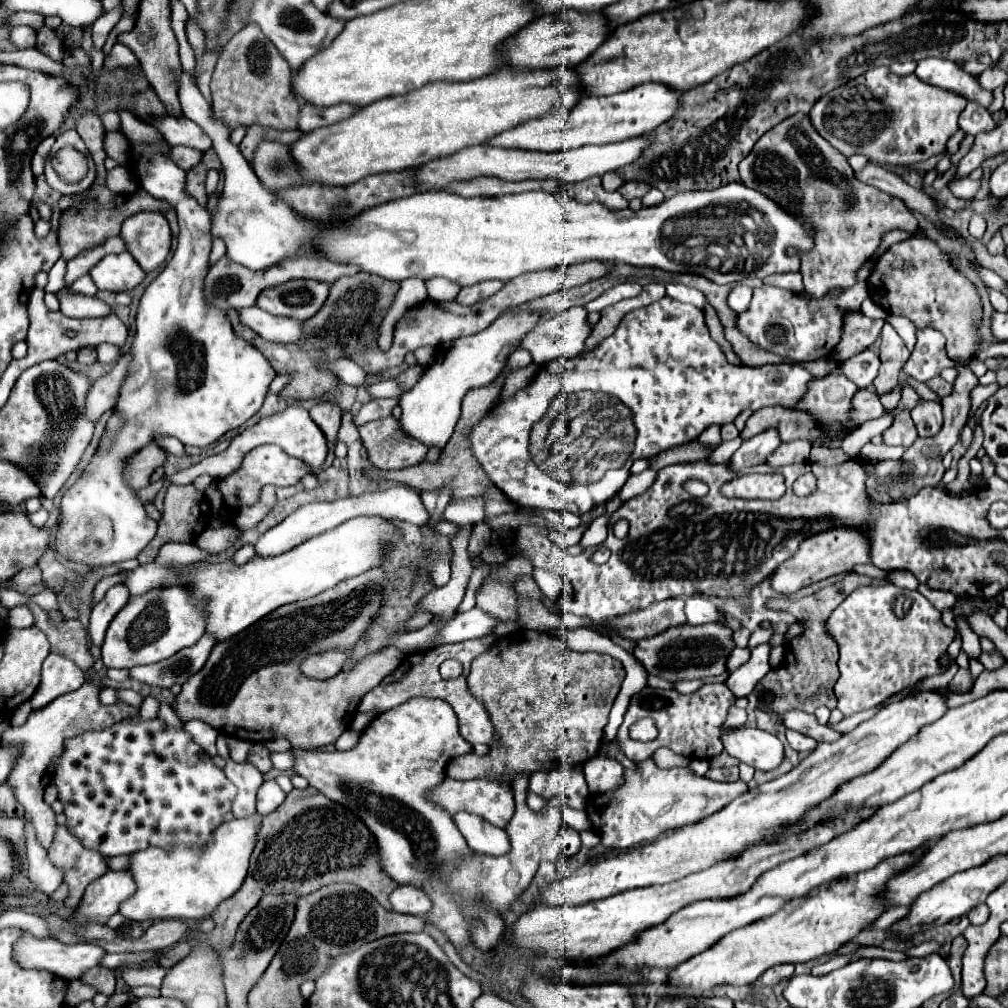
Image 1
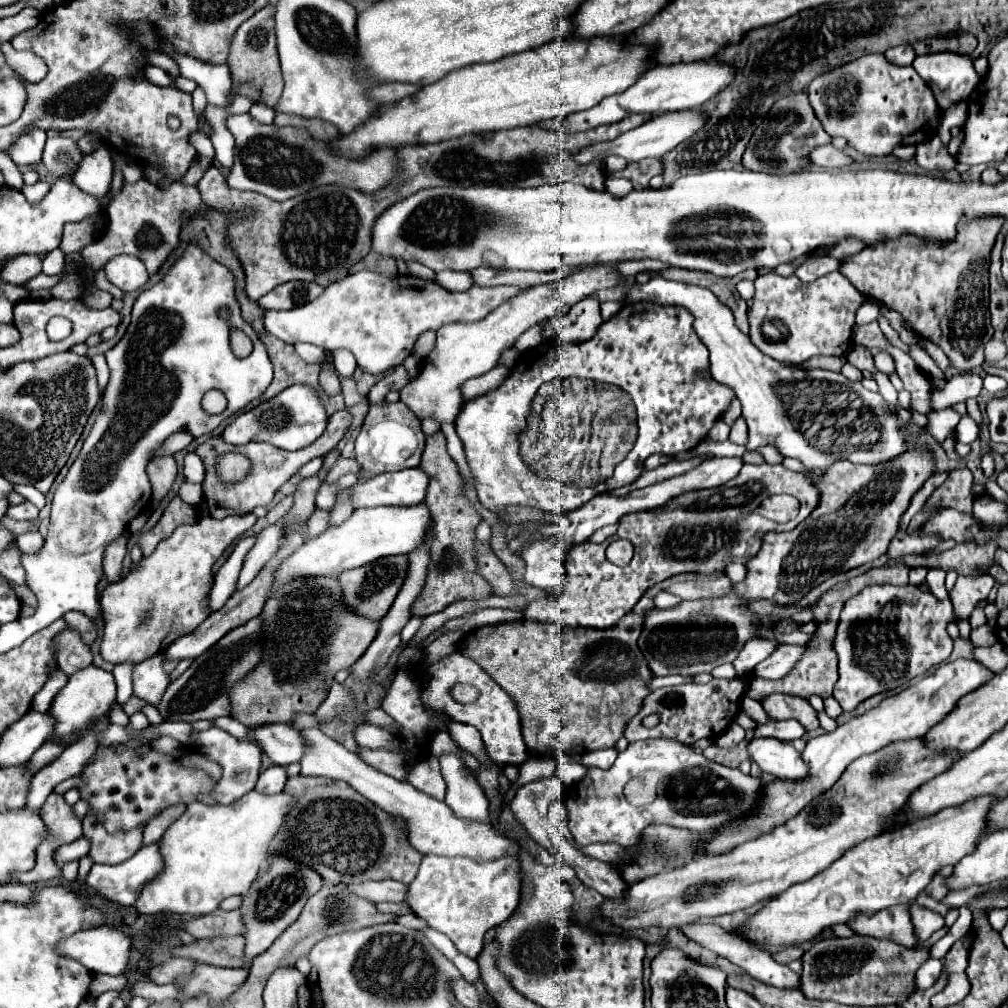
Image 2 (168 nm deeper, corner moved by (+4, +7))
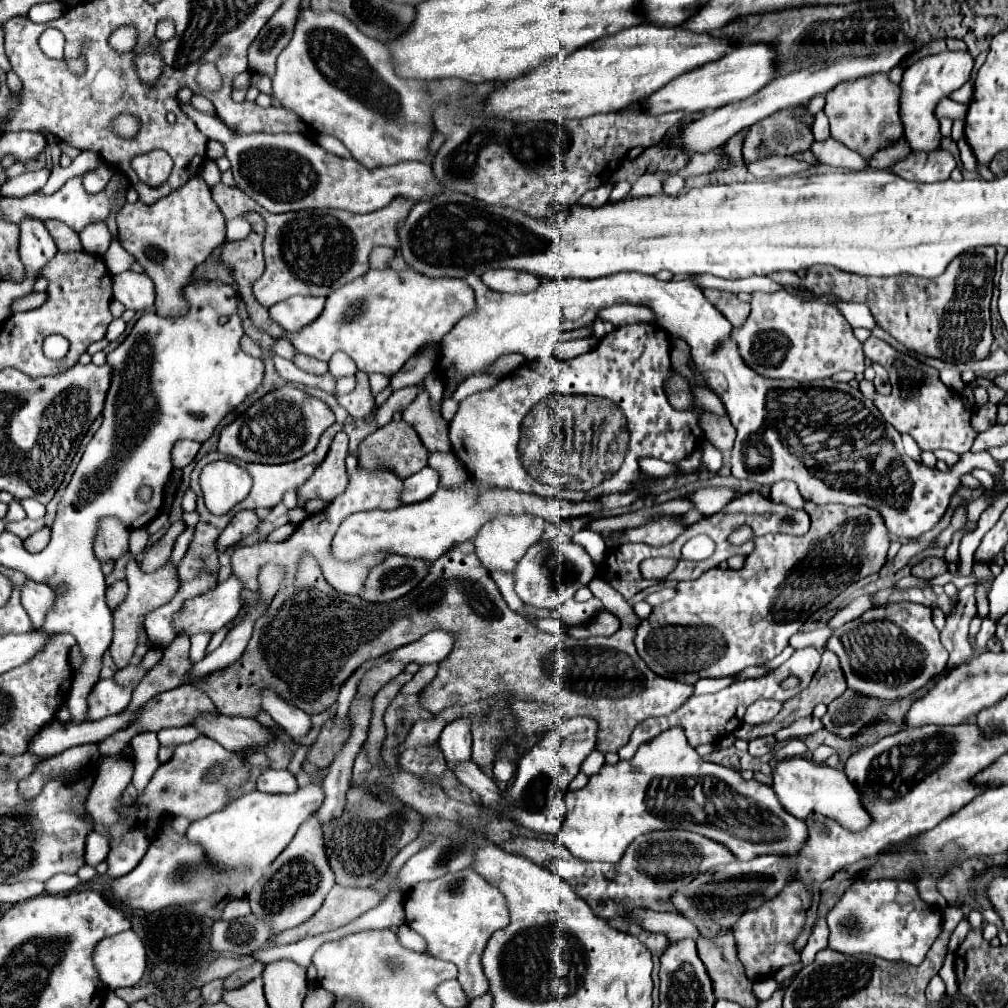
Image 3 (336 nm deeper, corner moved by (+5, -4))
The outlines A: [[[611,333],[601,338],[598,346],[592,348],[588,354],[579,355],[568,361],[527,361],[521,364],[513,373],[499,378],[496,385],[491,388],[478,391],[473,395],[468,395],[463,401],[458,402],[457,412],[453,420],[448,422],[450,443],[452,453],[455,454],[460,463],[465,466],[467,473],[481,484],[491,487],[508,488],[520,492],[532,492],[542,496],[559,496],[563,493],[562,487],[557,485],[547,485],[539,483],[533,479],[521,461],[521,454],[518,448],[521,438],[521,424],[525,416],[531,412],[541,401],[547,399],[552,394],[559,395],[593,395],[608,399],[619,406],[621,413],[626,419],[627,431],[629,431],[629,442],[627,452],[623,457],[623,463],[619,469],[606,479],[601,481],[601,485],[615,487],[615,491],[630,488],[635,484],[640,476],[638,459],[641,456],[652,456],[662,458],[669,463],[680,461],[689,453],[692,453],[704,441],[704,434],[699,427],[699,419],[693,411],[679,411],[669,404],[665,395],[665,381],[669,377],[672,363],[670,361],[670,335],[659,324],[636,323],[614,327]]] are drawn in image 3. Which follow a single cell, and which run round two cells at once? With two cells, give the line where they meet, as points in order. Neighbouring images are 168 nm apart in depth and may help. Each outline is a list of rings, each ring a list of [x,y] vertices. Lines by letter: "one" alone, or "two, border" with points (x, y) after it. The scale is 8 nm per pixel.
A: one

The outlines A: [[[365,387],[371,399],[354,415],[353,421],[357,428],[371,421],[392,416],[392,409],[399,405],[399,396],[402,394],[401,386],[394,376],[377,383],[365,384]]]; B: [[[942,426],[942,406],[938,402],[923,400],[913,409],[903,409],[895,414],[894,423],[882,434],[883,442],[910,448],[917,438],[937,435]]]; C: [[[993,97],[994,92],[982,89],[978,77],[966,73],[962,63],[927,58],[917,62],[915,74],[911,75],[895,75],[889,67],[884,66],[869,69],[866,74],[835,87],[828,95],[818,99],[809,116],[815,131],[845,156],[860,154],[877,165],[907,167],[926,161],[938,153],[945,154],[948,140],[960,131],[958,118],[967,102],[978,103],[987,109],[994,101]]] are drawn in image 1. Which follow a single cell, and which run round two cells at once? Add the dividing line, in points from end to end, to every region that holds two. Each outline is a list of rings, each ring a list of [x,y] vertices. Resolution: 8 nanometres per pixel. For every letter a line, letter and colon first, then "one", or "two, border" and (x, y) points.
A: two, border (398, 396), (384, 397), (371, 398)
B: two, border (911, 410), (910, 417), (918, 437)
C: two, border (914, 74), (924, 82), (961, 94), (966, 102)

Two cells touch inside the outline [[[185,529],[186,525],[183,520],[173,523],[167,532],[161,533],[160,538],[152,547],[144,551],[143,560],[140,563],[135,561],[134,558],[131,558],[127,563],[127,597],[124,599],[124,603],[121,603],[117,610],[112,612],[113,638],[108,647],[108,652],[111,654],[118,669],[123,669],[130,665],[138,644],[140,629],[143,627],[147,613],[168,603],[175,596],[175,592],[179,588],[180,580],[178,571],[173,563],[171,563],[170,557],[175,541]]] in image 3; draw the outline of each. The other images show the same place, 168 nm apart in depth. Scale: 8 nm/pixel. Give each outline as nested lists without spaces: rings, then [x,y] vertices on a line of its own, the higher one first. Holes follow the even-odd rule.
[[[180,520],[173,523],[167,532],[161,533],[158,541],[144,551],[143,560],[139,563],[140,570],[144,574],[154,574],[158,568],[165,566],[170,560],[175,541],[185,529],[184,521]]]
[[[131,558],[127,563],[126,580],[128,584],[127,597],[124,603],[121,603],[113,615],[113,638],[108,647],[108,652],[118,669],[123,669],[130,665],[135,649],[138,644],[140,629],[143,627],[147,613],[157,609],[161,605],[168,603],[175,596],[175,592],[180,585],[178,571],[171,563],[171,560],[165,566],[158,568],[154,574],[144,574],[140,570],[140,564]]]

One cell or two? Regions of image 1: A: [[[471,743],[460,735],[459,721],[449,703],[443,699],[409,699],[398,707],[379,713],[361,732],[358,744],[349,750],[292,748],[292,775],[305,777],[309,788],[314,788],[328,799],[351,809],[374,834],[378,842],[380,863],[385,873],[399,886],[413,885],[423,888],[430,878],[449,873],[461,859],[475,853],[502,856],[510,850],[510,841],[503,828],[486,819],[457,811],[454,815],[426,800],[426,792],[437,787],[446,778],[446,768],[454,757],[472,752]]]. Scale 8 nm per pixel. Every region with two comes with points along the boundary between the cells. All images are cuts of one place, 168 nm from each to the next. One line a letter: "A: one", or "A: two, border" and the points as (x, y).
A: two, border (451, 816), (452, 822), (472, 851)

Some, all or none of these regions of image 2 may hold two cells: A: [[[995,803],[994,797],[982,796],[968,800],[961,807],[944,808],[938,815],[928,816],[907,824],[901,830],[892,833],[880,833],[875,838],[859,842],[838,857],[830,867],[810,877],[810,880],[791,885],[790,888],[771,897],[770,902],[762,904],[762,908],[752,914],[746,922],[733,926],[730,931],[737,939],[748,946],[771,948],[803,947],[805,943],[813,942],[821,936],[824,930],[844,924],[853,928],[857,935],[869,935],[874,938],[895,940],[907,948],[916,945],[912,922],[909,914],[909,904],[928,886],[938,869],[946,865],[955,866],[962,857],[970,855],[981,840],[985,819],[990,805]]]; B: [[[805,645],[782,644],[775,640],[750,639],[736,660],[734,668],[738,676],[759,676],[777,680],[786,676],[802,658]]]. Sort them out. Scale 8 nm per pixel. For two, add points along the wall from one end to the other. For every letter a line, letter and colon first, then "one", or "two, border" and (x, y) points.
A: two, border (908, 905), (901, 903), (884, 907), (871, 915), (859, 914), (846, 924)
B: two, border (779, 643), (753, 668), (751, 674)

